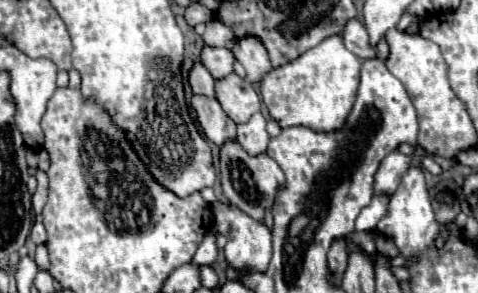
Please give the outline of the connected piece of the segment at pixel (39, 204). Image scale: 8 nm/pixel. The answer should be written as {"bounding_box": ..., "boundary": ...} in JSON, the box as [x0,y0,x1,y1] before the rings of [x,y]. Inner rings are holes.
{"bounding_box":[31,171,47,213],"boundary":[[[37,171],[35,177],[37,177],[37,191],[33,193],[31,203],[33,203],[33,211],[35,213],[41,213],[43,205],[47,201],[47,175],[43,171]]]}

